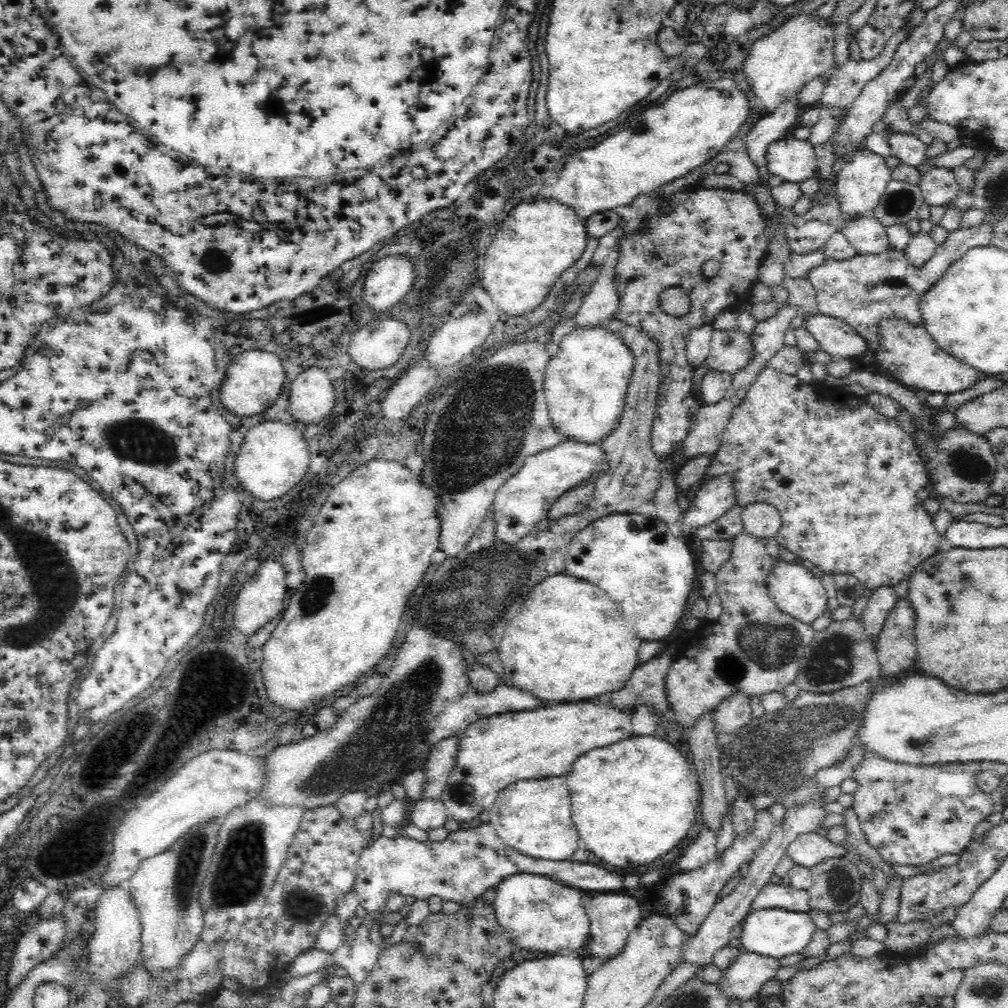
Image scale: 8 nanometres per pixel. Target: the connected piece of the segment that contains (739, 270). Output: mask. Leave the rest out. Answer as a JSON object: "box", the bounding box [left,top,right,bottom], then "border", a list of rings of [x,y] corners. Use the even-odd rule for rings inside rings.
{"box":[611,185,840,462],"border":[[[694,185],[682,188],[677,192],[684,195],[684,200],[670,207],[673,196],[658,196],[656,189],[652,189],[648,194],[636,196],[630,205],[615,208],[618,215],[617,228],[619,228],[618,262],[616,262],[616,274],[614,274],[614,290],[617,294],[617,305],[611,314],[613,320],[626,323],[630,326],[644,329],[648,335],[658,341],[660,347],[660,392],[658,400],[661,406],[656,410],[656,416],[650,430],[650,443],[652,453],[656,459],[664,462],[669,455],[674,453],[674,446],[678,442],[683,442],[688,434],[690,424],[692,424],[696,412],[699,410],[698,404],[692,399],[690,390],[692,388],[692,376],[695,367],[688,363],[686,355],[686,340],[694,328],[700,328],[704,324],[712,324],[720,312],[724,310],[736,309],[738,304],[748,301],[749,293],[754,284],[757,283],[757,274],[761,261],[767,256],[770,242],[776,236],[783,236],[786,246],[792,254],[810,254],[824,250],[827,242],[833,234],[840,228],[840,204],[837,196],[837,189],[832,187],[826,189],[820,186],[814,196],[811,196],[812,206],[806,210],[802,216],[796,214],[796,210],[788,205],[775,205],[772,216],[768,218],[762,214],[762,209],[758,205],[758,200],[752,194],[729,188],[704,188],[702,185]],[[714,259],[720,262],[720,276],[714,280],[703,280],[699,266],[705,260]],[[670,287],[680,287],[688,291],[690,295],[690,312],[686,316],[668,316],[660,308],[660,293]]]}

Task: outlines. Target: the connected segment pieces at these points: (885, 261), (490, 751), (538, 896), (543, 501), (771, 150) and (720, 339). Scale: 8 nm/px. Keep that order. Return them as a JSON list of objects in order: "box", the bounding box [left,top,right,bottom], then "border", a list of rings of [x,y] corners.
[{"box":[806,218,993,345],"border":[[[986,218],[982,226],[956,229],[936,249],[928,262],[920,268],[908,263],[903,251],[894,248],[874,255],[856,255],[850,260],[826,259],[822,264],[811,268],[806,274],[815,288],[818,310],[826,316],[848,321],[856,332],[866,338],[871,345],[882,342],[880,322],[882,320],[903,320],[909,326],[921,326],[924,322],[920,300],[938,283],[956,260],[968,250],[991,244],[993,221]]]},{"box":[441,695,632,822],"border":[[[609,695],[586,701],[574,701],[548,704],[528,711],[505,712],[488,718],[480,718],[470,724],[460,738],[460,750],[456,754],[456,766],[447,778],[441,794],[446,813],[458,822],[470,822],[496,802],[503,788],[517,780],[545,779],[550,776],[562,776],[570,772],[576,759],[594,748],[604,748],[610,744],[630,740],[632,730],[632,709],[614,707]]]},{"box":[493,875,591,956],"border":[[[513,875],[500,882],[493,905],[500,926],[516,946],[524,950],[556,956],[562,955],[566,950],[578,952],[586,944],[591,926],[590,918],[586,916],[582,904],[582,892],[576,888],[556,884],[547,877]]]},{"box":[489,439,608,546],"border":[[[566,439],[556,447],[528,456],[514,476],[508,477],[497,488],[495,499],[489,508],[489,516],[496,525],[496,542],[514,546],[536,531],[540,521],[549,517],[549,510],[556,499],[569,488],[580,484],[592,473],[603,473],[608,460],[600,444],[587,444]]]},{"box":[766,140,817,182],"border":[[[777,140],[768,146],[766,160],[769,172],[786,182],[804,182],[816,174],[817,158],[806,140]]]},{"box":[705,329,756,374],"border":[[[742,329],[712,331],[711,351],[706,358],[705,367],[734,374],[746,368],[756,354],[754,341]]]}]

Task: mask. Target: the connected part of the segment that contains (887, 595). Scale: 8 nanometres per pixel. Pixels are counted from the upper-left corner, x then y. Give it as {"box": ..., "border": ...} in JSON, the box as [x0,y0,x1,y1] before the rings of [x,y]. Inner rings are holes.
{"box":[860,586,898,641],"border":[[[879,586],[873,589],[870,594],[860,619],[864,621],[864,627],[874,635],[874,641],[876,641],[877,634],[880,632],[890,609],[896,606],[898,600],[892,586]]]}

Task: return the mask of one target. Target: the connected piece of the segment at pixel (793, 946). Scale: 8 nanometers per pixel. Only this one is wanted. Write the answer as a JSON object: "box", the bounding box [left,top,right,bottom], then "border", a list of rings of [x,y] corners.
{"box":[741,909,817,959],"border":[[[769,909],[748,914],[742,924],[741,946],[748,953],[780,959],[790,954],[802,953],[817,932],[812,916],[806,912],[791,912],[782,909]]]}

